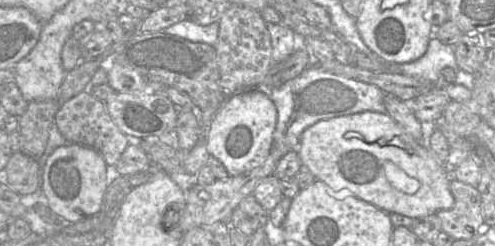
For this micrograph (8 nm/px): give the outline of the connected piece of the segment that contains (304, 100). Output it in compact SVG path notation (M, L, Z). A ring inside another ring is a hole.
M307 68L279 87L259 84L254 89L266 94L275 104L278 111L276 133L282 134L288 150L297 150L305 129L320 120L364 111L386 112L386 93L378 86L319 68Z

